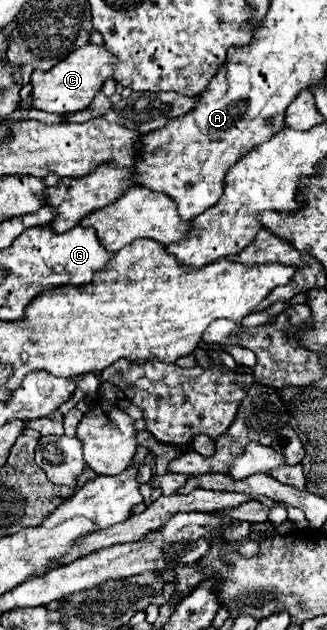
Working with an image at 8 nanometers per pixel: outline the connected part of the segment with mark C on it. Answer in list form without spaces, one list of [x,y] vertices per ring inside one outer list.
[[[88,43],[88,45],[72,51],[50,71],[32,73],[34,107],[48,111],[48,113],[76,113],[76,111],[86,109],[94,101],[94,97],[102,91],[104,81],[114,77],[116,65],[118,65],[118,57],[114,53],[110,53],[104,45]]]

